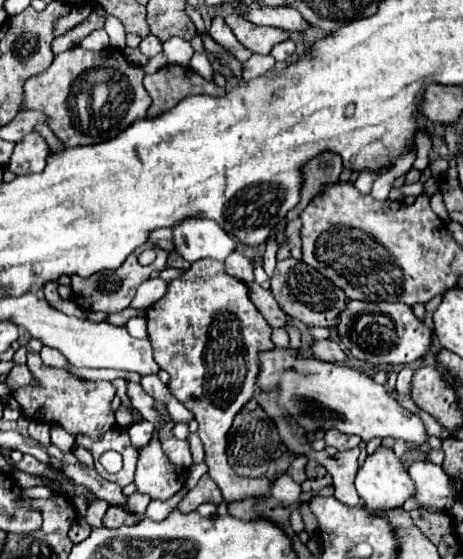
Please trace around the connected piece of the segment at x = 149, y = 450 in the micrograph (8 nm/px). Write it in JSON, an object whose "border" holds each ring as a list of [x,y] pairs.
{"border":[[[155,429],[155,437],[139,453],[135,471],[137,491],[149,495],[151,499],[167,501],[185,485],[185,479],[187,471],[169,461],[169,457],[161,449],[159,429]]]}

